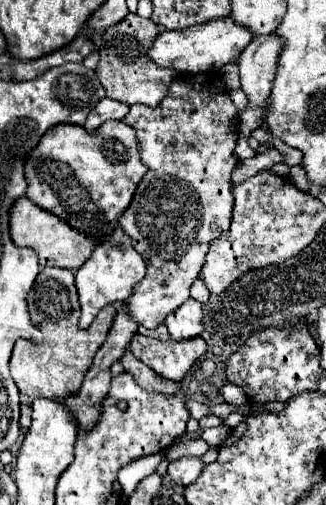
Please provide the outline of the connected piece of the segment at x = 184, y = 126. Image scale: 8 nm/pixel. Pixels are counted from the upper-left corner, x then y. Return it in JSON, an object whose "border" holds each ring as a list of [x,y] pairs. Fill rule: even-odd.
{"border":[[[208,72],[174,80],[168,86],[166,98],[156,108],[148,108],[142,104],[132,106],[126,116],[126,124],[136,130],[140,156],[142,162],[148,166],[148,172],[144,174],[132,198],[132,204],[122,214],[120,226],[132,238],[134,248],[142,254],[150,270],[146,272],[144,280],[134,286],[134,294],[130,294],[124,306],[136,324],[152,330],[164,324],[164,318],[190,298],[192,282],[198,278],[210,244],[216,240],[212,228],[218,226],[222,232],[226,232],[230,226],[230,174],[238,164],[238,156],[234,152],[238,140],[238,110],[230,100],[222,76],[218,72]]]}

